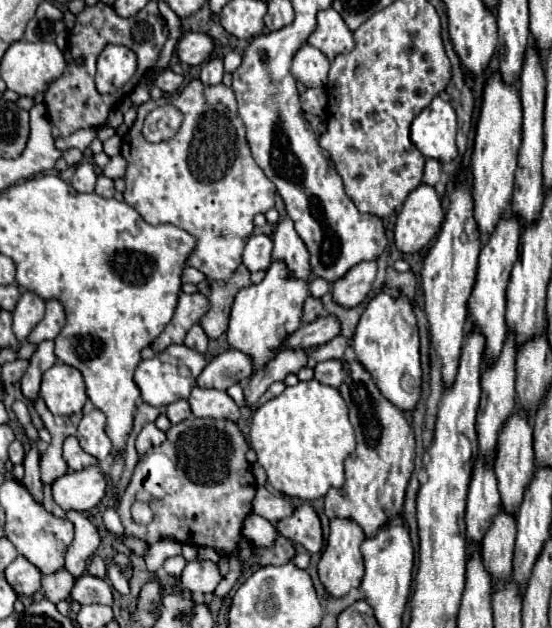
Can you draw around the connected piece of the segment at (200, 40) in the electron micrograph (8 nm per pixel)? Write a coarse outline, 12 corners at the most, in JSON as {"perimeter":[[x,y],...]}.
{"perimeter":[[200,31],[178,39],[180,63],[200,65],[212,55],[212,39]]}

